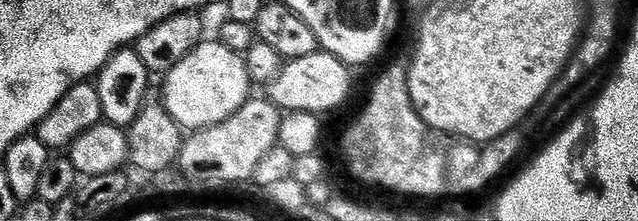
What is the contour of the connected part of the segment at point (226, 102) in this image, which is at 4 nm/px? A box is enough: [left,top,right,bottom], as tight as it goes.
[162,38,251,129]

